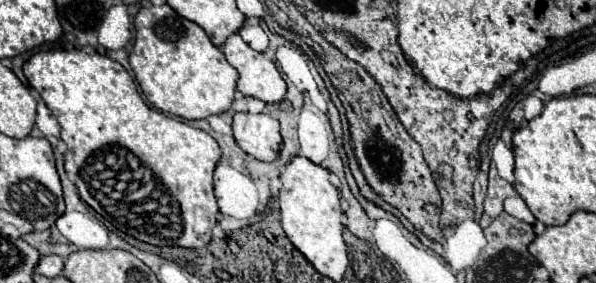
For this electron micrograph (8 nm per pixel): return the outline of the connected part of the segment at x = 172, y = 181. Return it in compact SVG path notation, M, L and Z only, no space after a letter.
M48 50L48 52L38 52L34 54L26 64L24 64L24 76L28 78L30 86L34 90L38 90L38 94L42 96L42 100L46 102L46 106L50 108L50 112L56 116L60 130L62 130L62 140L68 146L66 150L66 172L70 182L76 184L80 198L94 208L106 222L110 222L116 230L142 240L146 244L152 246L182 246L182 248L204 248L210 242L212 236L212 228L216 224L216 214L218 214L218 206L216 206L216 196L212 190L212 172L220 160L220 146L216 144L216 140L208 134L202 132L194 126L188 126L186 122L166 116L164 112L158 112L150 106L144 104L136 82L132 80L132 76L114 60L110 60L108 56L100 56L96 52L84 52L84 50Z

